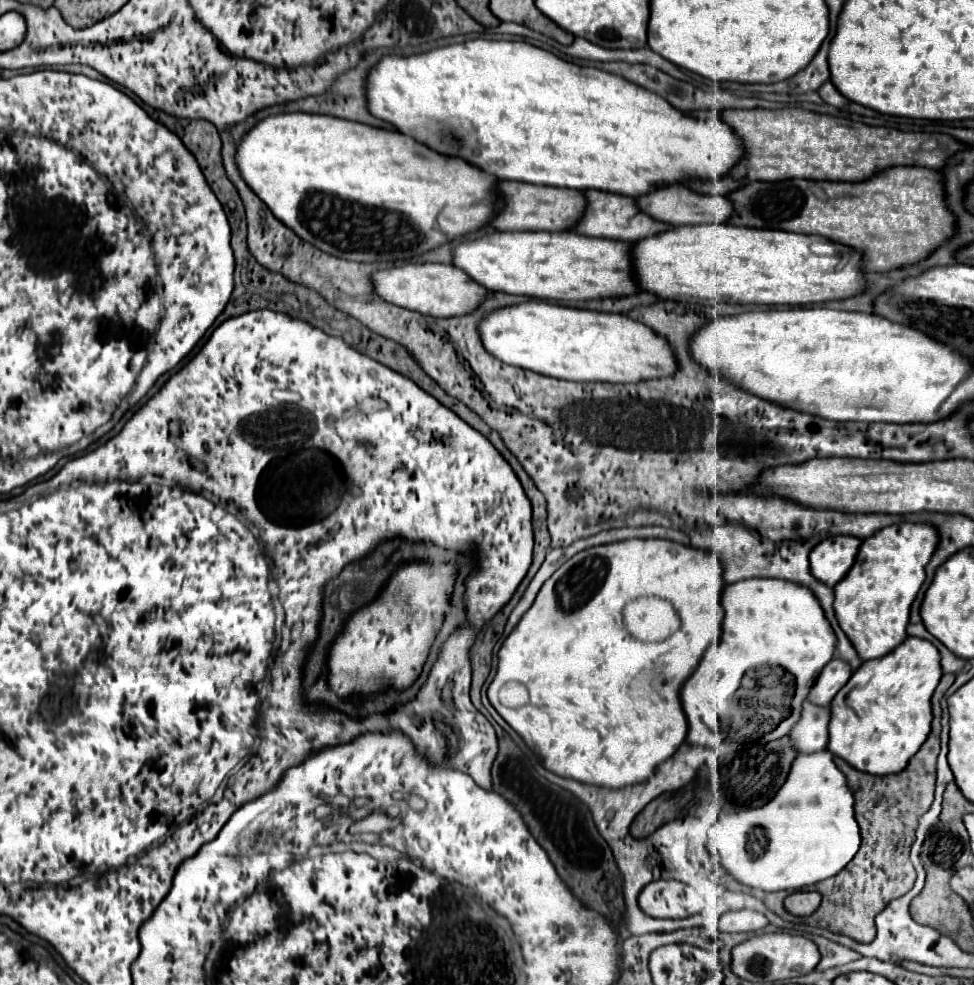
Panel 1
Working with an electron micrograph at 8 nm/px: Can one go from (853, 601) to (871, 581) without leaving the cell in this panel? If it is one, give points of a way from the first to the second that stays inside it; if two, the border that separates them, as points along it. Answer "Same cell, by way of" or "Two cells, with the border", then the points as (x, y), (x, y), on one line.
Same cell, by way of (857, 600), (863, 587)

